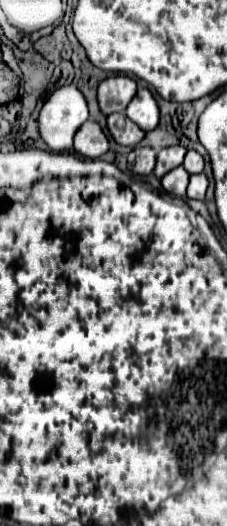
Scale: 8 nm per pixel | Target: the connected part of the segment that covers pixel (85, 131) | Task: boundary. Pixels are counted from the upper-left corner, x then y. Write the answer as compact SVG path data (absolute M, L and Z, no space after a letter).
M87 120L75 134L75 150L85 158L101 158L109 150L109 140L97 122Z

